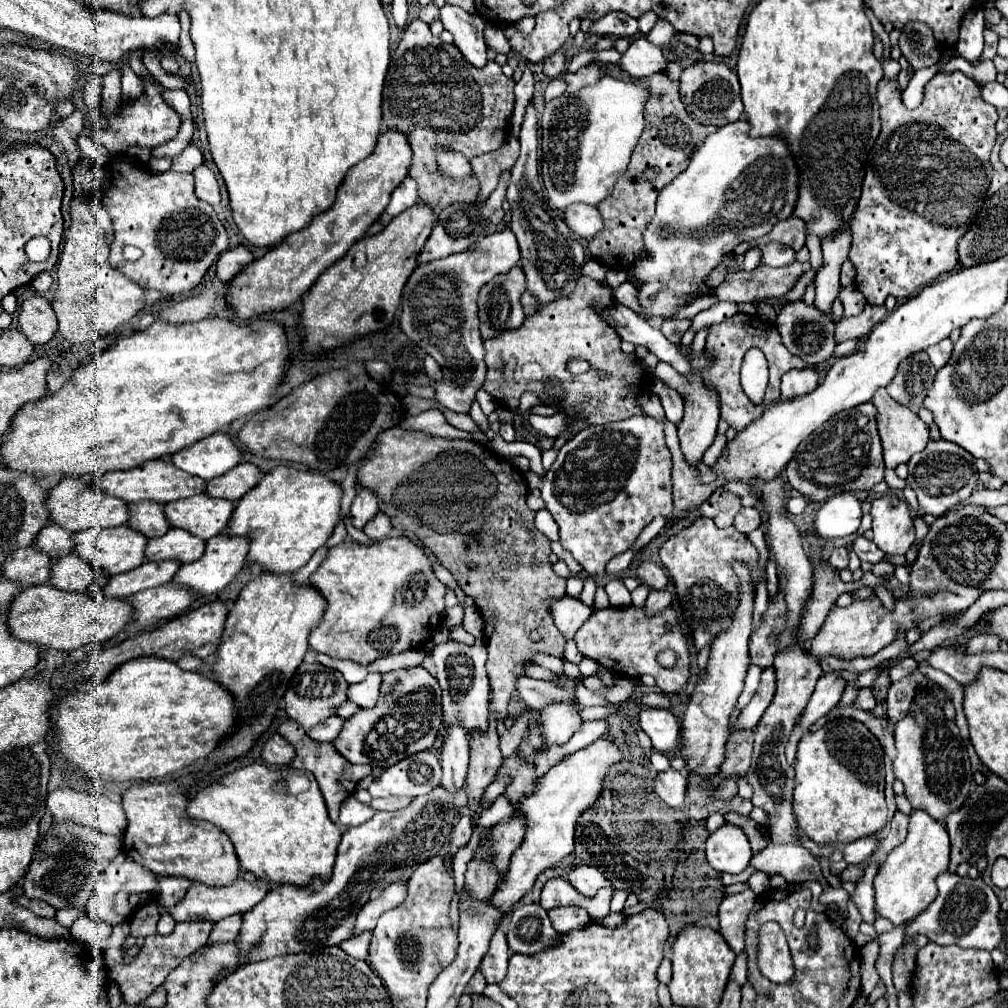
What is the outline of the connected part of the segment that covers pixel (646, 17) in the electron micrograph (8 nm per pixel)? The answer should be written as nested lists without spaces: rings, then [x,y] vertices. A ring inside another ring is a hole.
[[[652,11],[644,14],[642,17],[640,17],[640,19],[638,19],[639,31],[643,35],[647,35],[657,20],[658,16]]]

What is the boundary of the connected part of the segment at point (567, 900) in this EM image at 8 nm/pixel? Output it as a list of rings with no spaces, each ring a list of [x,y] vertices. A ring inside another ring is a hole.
[[[548,879],[542,895],[540,895],[540,907],[542,909],[554,909],[554,907],[566,907],[566,905],[580,905],[582,895],[566,881],[566,879]]]

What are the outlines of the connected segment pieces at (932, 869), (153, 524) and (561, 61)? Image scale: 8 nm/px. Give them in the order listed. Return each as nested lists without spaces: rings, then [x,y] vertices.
[[[912,811],[908,837],[898,845],[878,869],[874,877],[874,897],[876,897],[876,917],[888,919],[894,927],[918,917],[930,901],[936,899],[936,877],[948,869],[950,861],[950,839],[944,823],[934,821],[926,811]]]
[[[142,501],[136,505],[128,505],[128,513],[130,519],[126,525],[130,529],[136,529],[138,533],[146,533],[148,539],[160,537],[170,529],[168,519],[164,517],[164,507],[160,503]]]
[[[554,53],[543,63],[543,73],[546,77],[554,79],[566,73],[566,55],[564,53]]]

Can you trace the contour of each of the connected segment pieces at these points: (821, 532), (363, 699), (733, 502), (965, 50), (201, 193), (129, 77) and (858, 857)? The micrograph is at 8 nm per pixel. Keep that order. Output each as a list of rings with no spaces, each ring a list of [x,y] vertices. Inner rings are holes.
[[[840,493],[822,503],[814,517],[816,535],[822,539],[846,537],[858,531],[862,519],[860,501],[852,493]]]
[[[368,673],[362,683],[348,687],[348,701],[356,703],[362,709],[370,709],[378,701],[380,685],[382,685],[382,675],[380,673]]]
[[[716,489],[712,493],[712,497],[702,503],[700,507],[700,515],[702,517],[710,517],[720,529],[724,527],[730,527],[732,521],[734,521],[734,515],[740,511],[740,497],[730,493],[730,491],[722,491],[722,489]]]
[[[982,7],[972,9],[962,21],[956,51],[958,51],[960,57],[964,57],[970,63],[980,61],[980,55],[982,55],[982,49],[984,49],[984,37],[982,37],[984,25],[986,25],[986,21],[984,21]]]
[[[200,165],[194,169],[194,177],[196,177],[196,197],[210,205],[218,205],[220,185],[216,181],[216,175],[206,165]]]
[[[120,65],[118,71],[120,71],[120,79],[122,79],[122,101],[130,101],[130,99],[138,97],[144,91],[142,79],[128,65]]]
[[[864,837],[864,839],[858,839],[858,841],[852,841],[844,847],[844,861],[848,865],[860,865],[864,863],[872,851],[876,847],[876,837]]]

